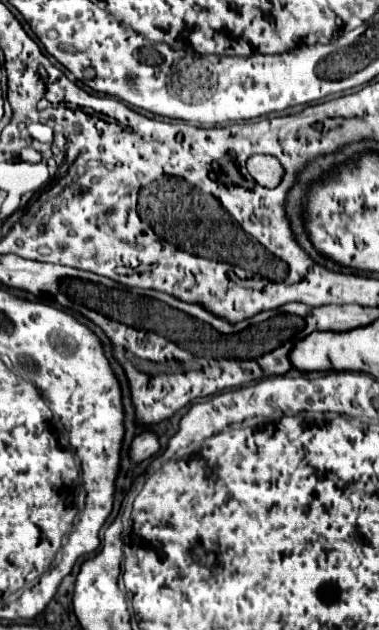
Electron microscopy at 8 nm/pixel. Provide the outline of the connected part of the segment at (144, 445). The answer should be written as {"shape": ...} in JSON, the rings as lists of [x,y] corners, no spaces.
{"shape":[[[143,431],[141,435],[137,435],[133,439],[133,447],[129,451],[129,457],[139,463],[143,459],[149,459],[151,455],[155,455],[159,451],[159,437],[155,431]]]}

